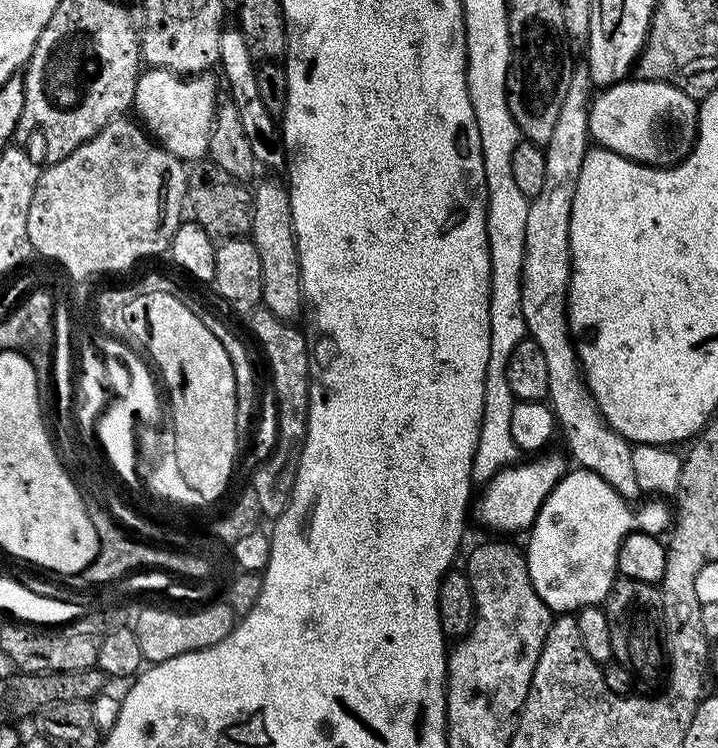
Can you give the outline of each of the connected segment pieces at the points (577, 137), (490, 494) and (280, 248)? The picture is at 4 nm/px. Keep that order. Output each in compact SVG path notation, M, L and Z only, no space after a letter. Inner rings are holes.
M580 66L580 69L575 73L571 73L568 82L568 93L564 99L562 106L562 114L558 114L558 126L554 126L554 134L550 138L550 142L543 149L546 162L546 178L542 185L542 190L539 191L538 196L529 199L528 213L526 214L526 250L524 251L524 261L522 262L522 318L526 322L526 333L534 342L538 342L539 348L542 349L542 355L546 358L548 372L550 374L550 390L548 391L547 403L550 405L552 413L556 415L556 422L558 425L559 435L564 435L564 444L568 447L567 455L577 461L575 462L579 467L586 469L587 472L598 474L598 478L602 478L602 482L606 482L610 486L614 486L614 490L619 496L624 497L625 500L635 501L635 496L641 495L638 486L637 475L634 474L634 454L632 453L633 445L622 434L618 434L606 421L604 415L598 410L596 400L592 397L591 390L588 389L588 381L584 379L584 369L580 366L580 359L576 353L576 342L572 334L572 328L568 324L568 287L570 286L570 278L572 277L572 255L570 254L570 210L574 206L574 194L578 190L578 178L582 174L582 162L590 155L590 97L593 95L594 85L592 77L588 74L587 67Z
M548 455L525 459L523 462L517 462L512 467L503 468L498 474L494 474L494 478L490 478L488 483L483 485L481 492L484 493L481 494L480 501L478 501L479 496L475 501L474 516L477 516L486 527L493 528L496 531L493 533L496 534L527 533L531 529L532 523L536 521L544 500L566 474L565 457Z
M283 183L260 184L254 188L252 198L252 228L250 239L262 258L263 307L283 320L292 322L300 311L305 311L304 283L300 277L300 255L294 234L288 189Z

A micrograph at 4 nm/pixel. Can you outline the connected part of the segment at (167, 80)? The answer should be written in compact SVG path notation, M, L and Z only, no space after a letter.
M150 68L141 73L136 83L133 109L138 110L143 127L168 153L185 162L201 161L209 153L209 140L219 103L218 86L211 76L183 76Z

